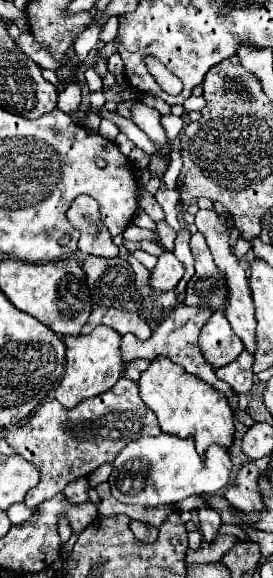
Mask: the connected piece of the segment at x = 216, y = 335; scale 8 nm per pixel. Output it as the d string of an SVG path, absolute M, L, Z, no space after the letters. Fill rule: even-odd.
M215 311L205 323L199 337L199 345L203 355L215 369L229 365L245 349L239 337L233 333L229 321L225 319L225 313L221 311Z

